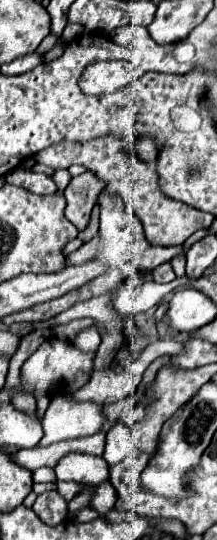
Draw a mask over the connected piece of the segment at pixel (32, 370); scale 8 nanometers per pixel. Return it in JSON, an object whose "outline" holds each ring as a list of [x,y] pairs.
{"outline":[[[52,337],[44,341],[36,349],[36,353],[32,353],[28,361],[22,365],[20,373],[22,389],[26,389],[28,393],[34,391],[48,393],[48,387],[60,383],[60,379],[64,389],[80,369],[90,373],[92,361],[94,361],[92,353],[82,353],[72,343],[62,343]]]}

